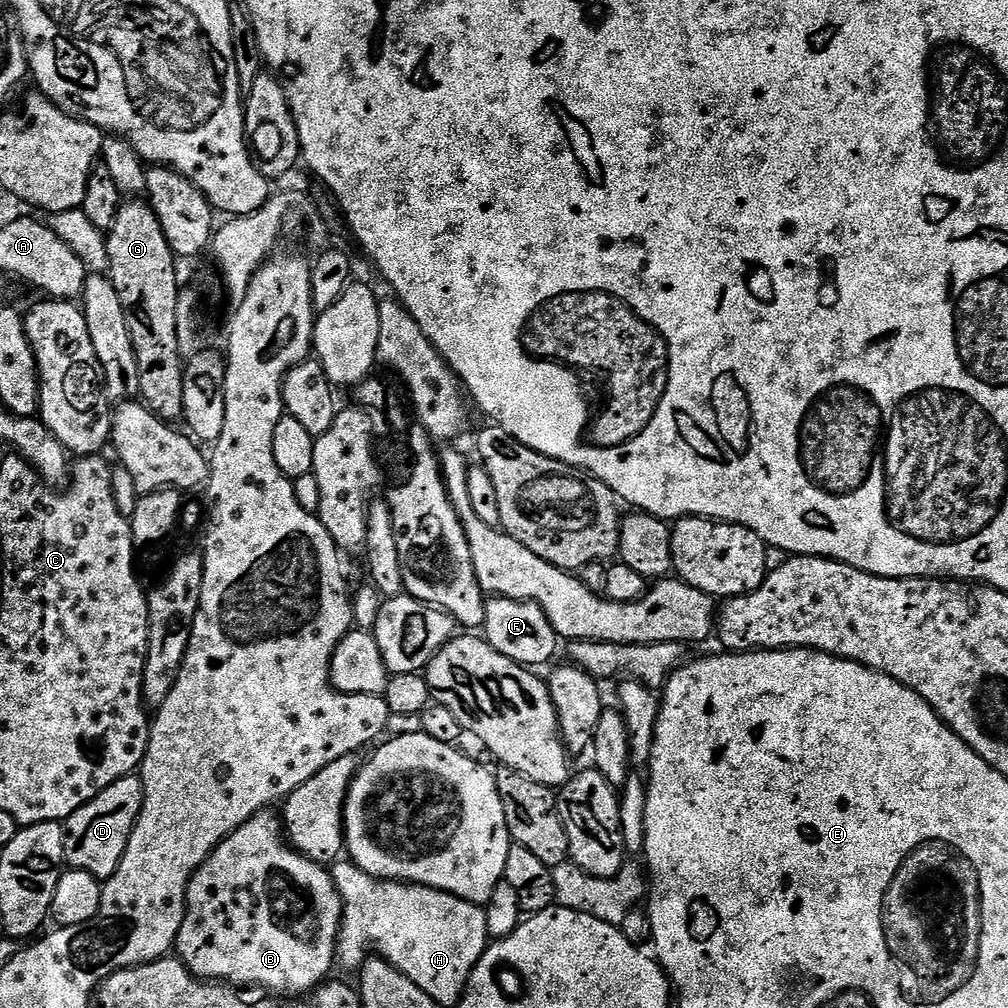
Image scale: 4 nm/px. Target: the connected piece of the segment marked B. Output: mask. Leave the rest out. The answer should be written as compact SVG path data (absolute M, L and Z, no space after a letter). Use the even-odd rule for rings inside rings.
M265 810L260 812L254 818L247 820L242 826L238 826L238 830L234 830L231 834L227 836L219 846L211 852L208 856L208 861L201 866L197 872L192 875L192 880L188 883L188 901L186 902L186 910L184 911L184 921L182 926L178 930L178 938L176 939L176 946L174 949L175 955L178 959L183 962L189 970L192 971L192 975L198 977L200 980L205 982L231 982L236 986L255 986L267 990L272 994L280 994L276 992L304 992L303 994L308 994L313 991L317 986L324 983L325 980L329 979L330 973L328 972L332 968L332 963L335 965L338 960L337 953L334 950L333 942L339 941L340 938L340 926L344 923L344 904L340 900L340 892L336 888L336 884L332 881L332 873L329 871L325 865L315 864L310 858L303 856L301 852L296 851L295 848L291 847L284 835L284 830L282 827L282 820L279 815L276 816L272 813L272 810Z

